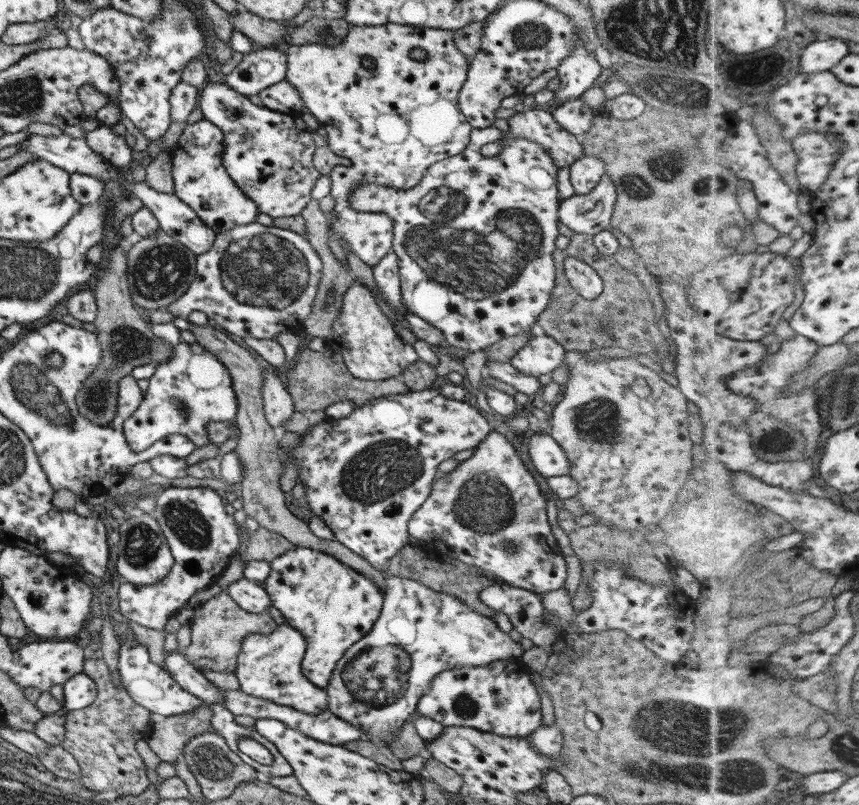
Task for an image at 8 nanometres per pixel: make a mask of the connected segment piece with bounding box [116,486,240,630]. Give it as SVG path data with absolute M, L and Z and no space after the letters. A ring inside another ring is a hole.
M170 486L154 496L156 522L168 542L174 558L173 568L158 584L136 586L128 582L120 585L116 601L122 614L134 622L164 629L170 616L175 616L198 590L212 586L240 547L240 526L224 509L222 498L210 487L182 488Z

